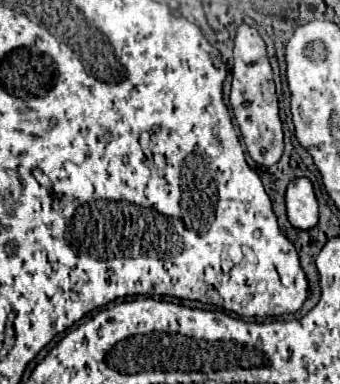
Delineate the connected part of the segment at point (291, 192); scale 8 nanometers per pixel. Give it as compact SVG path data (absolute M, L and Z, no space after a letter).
M298 177L286 189L288 221L296 229L312 229L318 223L318 201L310 179Z

